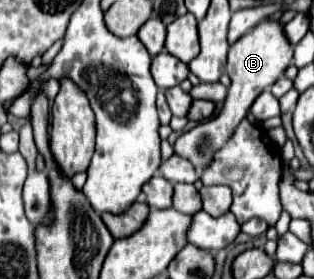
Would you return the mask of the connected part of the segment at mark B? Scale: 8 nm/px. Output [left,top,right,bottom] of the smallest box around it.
[173,17,293,173]

